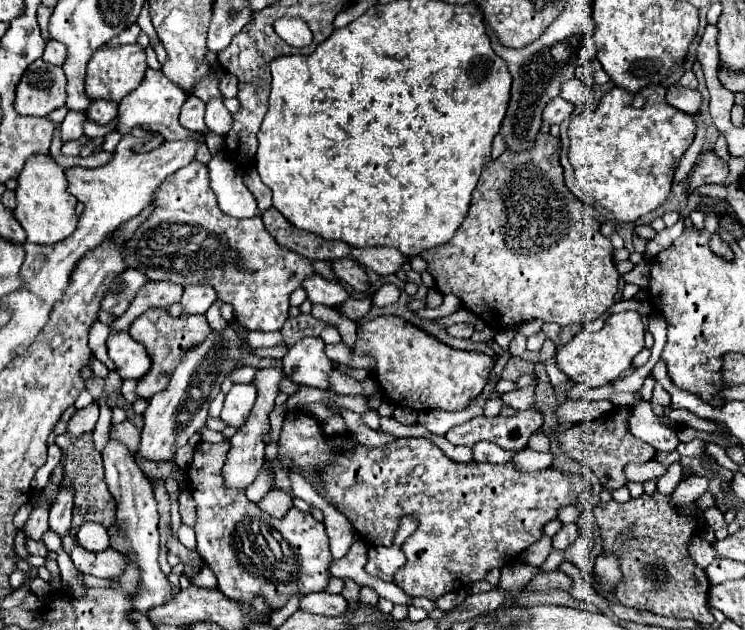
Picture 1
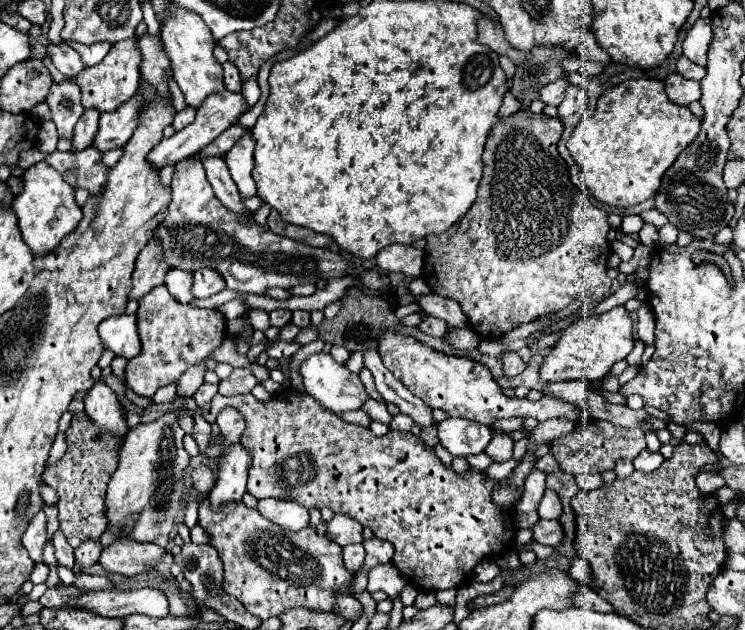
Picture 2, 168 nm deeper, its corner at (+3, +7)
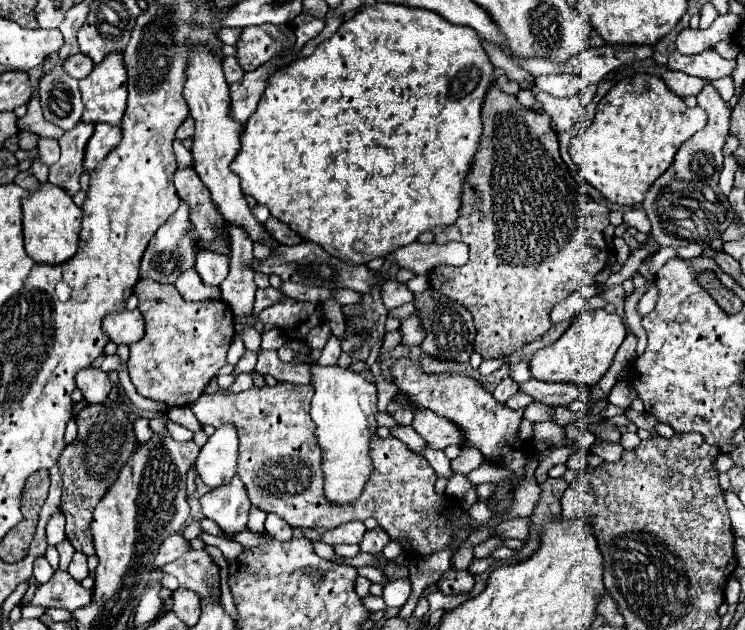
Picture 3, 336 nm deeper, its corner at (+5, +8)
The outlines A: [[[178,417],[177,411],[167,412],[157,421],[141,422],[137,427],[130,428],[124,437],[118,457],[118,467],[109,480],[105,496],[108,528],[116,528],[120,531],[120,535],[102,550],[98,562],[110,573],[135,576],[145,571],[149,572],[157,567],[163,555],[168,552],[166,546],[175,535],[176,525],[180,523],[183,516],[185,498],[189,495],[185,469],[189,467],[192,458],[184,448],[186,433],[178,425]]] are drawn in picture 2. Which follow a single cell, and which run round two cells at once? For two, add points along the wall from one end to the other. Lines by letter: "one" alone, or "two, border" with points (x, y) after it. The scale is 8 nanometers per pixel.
A: two, border (118, 538), (150, 542), (165, 548)

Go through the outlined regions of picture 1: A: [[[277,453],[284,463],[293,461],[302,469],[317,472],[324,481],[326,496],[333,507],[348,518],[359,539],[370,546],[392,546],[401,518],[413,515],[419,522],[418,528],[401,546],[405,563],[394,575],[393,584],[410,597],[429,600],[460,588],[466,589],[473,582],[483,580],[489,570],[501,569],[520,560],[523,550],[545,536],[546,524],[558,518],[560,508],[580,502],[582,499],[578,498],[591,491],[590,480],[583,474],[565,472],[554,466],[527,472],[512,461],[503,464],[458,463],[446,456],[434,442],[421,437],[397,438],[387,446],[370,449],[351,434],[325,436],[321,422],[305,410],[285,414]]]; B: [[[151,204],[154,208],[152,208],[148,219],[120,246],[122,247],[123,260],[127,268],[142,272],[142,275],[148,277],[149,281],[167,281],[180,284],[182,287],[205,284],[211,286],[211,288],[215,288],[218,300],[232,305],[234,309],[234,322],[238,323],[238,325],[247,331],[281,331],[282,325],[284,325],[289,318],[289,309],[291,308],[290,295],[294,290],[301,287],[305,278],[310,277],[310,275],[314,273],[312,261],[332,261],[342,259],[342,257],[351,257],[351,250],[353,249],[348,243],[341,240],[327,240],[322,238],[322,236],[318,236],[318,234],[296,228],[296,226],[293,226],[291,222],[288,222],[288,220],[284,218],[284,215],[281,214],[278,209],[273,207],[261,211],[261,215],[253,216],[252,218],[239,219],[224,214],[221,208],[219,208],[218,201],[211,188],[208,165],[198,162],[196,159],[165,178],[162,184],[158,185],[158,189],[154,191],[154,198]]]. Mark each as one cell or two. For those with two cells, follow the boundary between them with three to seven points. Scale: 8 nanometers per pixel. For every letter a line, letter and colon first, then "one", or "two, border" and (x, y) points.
A: one
B: two, border (261, 215), (265, 230), (280, 245), (303, 255), (311, 261)

